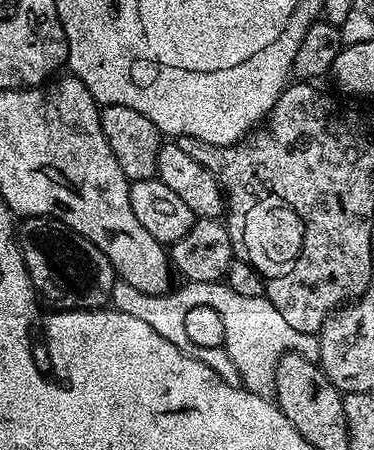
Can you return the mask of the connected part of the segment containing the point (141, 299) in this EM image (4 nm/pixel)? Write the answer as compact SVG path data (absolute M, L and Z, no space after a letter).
M116 282L111 291L110 303L115 311L133 314L141 318L141 322L149 322L157 334L169 332L169 314L171 310L181 310L181 302L191 302L193 306L211 306L224 323L225 344L231 360L240 371L242 385L248 391L259 395L270 395L275 389L276 368L282 358L289 351L301 352L303 357L318 361L319 341L311 334L304 334L293 330L293 326L285 321L281 314L266 295L244 297L233 290L225 282L214 284L193 284L183 282L172 287L170 292L161 294L145 294L122 282Z

